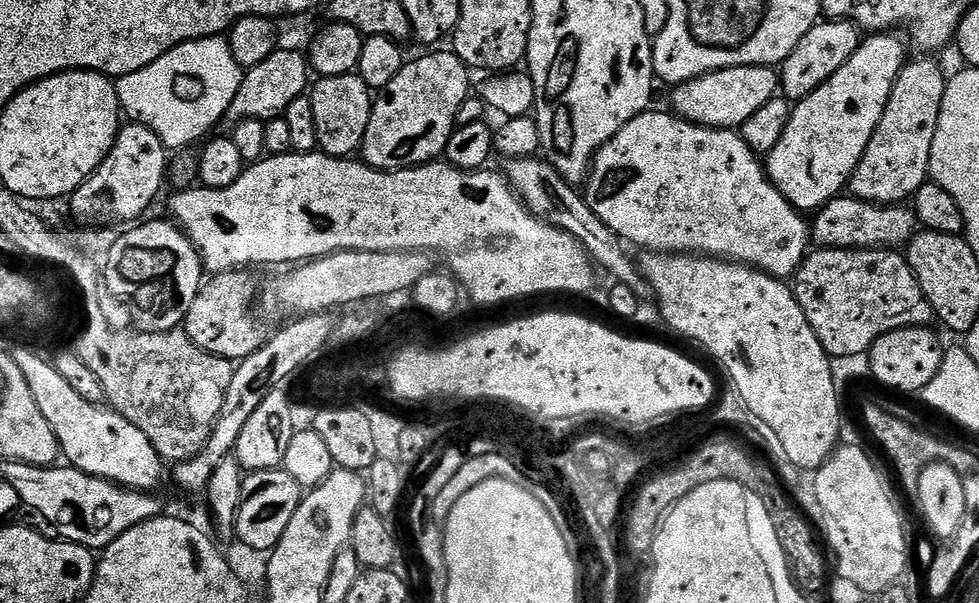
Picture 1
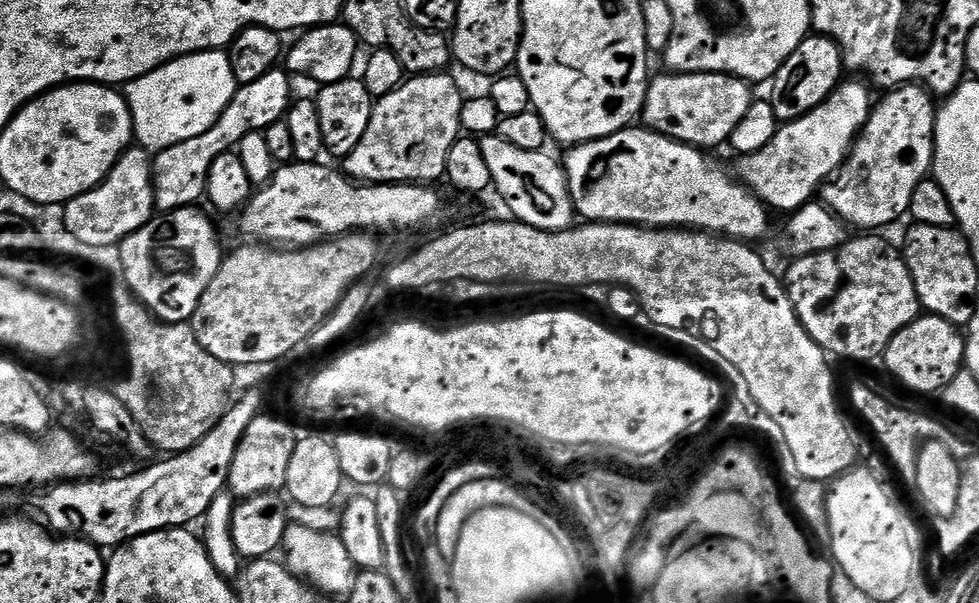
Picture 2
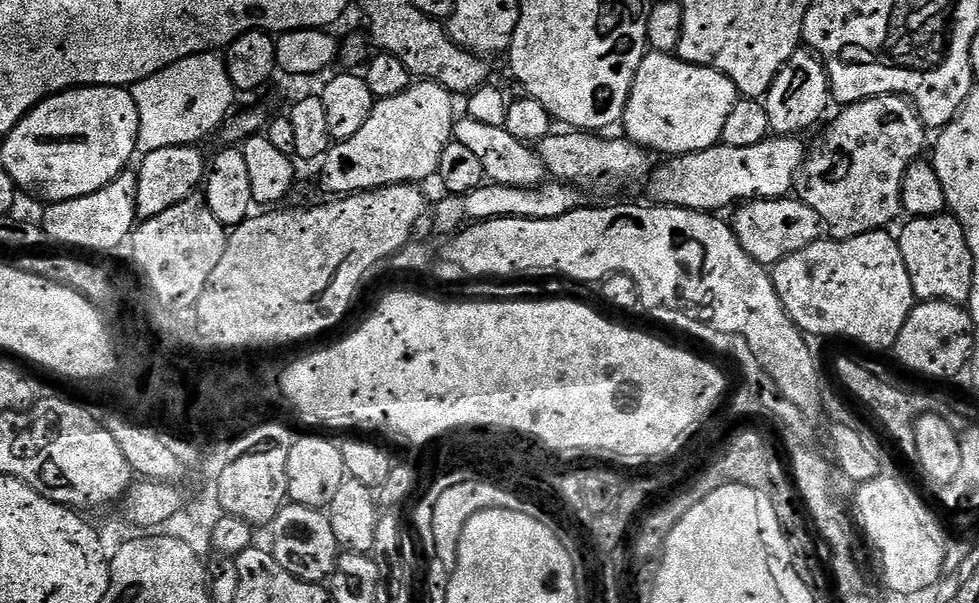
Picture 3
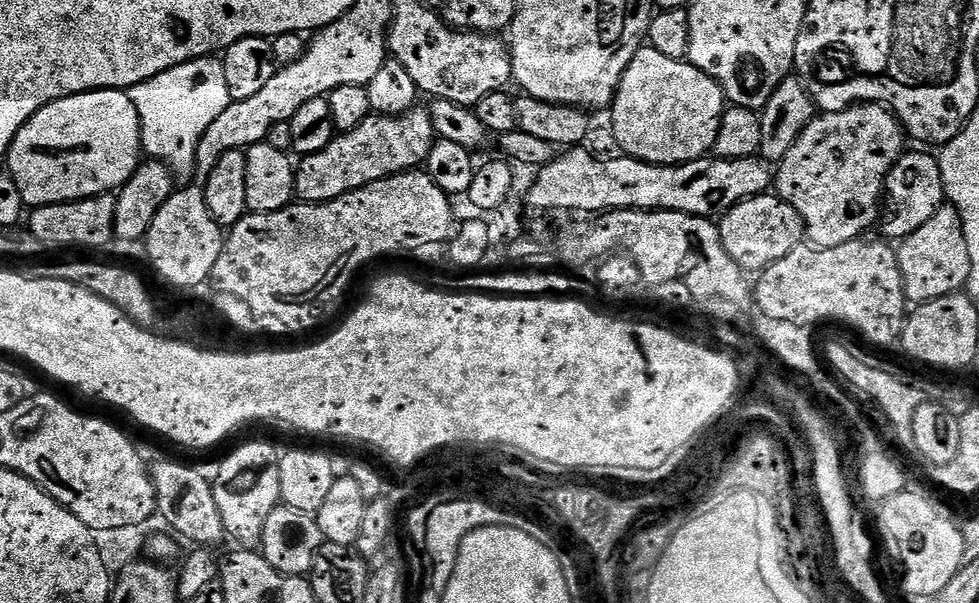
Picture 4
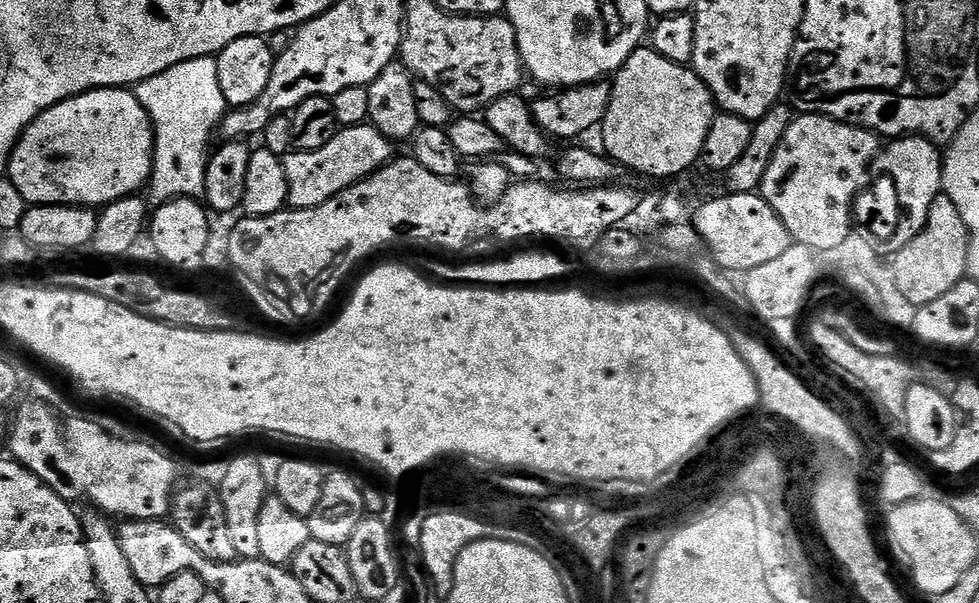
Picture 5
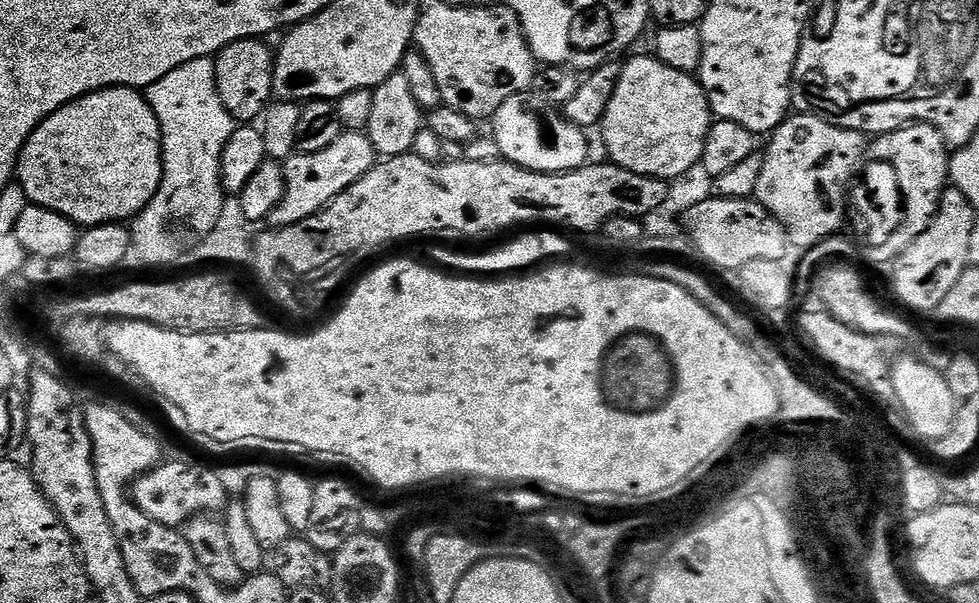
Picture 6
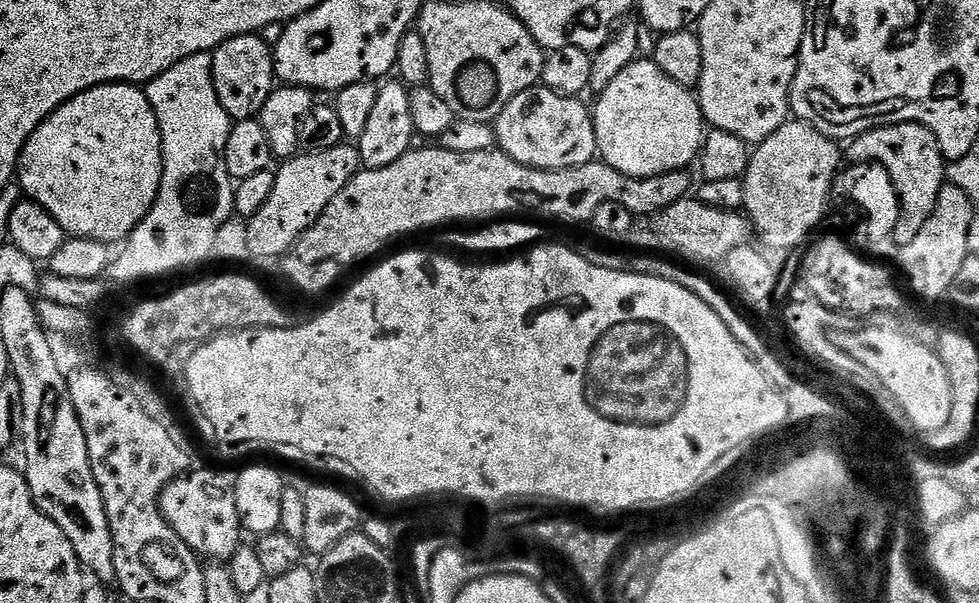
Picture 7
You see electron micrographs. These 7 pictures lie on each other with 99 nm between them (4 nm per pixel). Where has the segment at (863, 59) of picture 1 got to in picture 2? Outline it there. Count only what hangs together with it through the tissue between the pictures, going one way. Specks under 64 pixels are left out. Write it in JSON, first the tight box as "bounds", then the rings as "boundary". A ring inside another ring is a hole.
{"bounds":[734,79,874,214],"boundary":[[[859,79],[837,84],[826,102],[802,114],[802,118],[781,123],[774,138],[770,138],[762,150],[754,150],[754,154],[737,159],[734,172],[740,183],[763,200],[769,209],[777,208],[783,214],[797,212],[844,165],[844,159],[852,151],[874,107],[874,96],[868,93],[869,85],[856,80]]]}

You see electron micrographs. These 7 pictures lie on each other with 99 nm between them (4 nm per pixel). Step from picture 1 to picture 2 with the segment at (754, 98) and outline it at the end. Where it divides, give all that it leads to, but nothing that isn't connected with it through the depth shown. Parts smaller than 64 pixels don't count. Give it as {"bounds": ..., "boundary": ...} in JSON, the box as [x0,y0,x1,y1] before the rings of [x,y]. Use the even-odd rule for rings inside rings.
{"bounds":[642,72,754,150],"boundary":[[[678,72],[675,74],[653,75],[651,77],[648,93],[644,99],[642,120],[647,127],[682,142],[693,144],[696,148],[716,150],[721,143],[728,141],[730,134],[734,134],[734,126],[742,122],[746,110],[750,110],[754,99],[749,81],[739,80],[737,76],[727,76],[721,72]]]}

